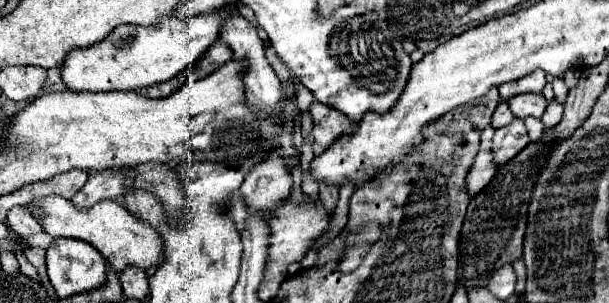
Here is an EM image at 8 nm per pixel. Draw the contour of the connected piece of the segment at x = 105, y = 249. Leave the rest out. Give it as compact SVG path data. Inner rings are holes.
M48 195L48 197L36 197L32 203L22 205L24 209L32 211L34 207L40 209L40 223L46 233L52 237L72 237L82 239L90 245L94 245L106 261L112 265L116 273L120 273L126 265L136 265L140 269L148 269L150 265L158 265L162 261L162 239L160 235L142 219L134 217L124 205L116 201L98 201L92 205L92 209L76 209L70 199Z

